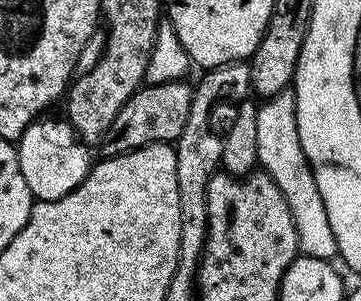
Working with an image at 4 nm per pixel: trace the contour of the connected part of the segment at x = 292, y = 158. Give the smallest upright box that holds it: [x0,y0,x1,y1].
[257,89,339,261]

